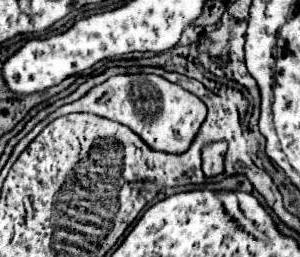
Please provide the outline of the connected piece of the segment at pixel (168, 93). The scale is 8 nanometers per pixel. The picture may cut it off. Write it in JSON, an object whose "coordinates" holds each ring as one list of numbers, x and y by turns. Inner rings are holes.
{"coordinates":[[130,73,130,75,112,75,102,85,92,87,78,101,62,105,60,109,50,113,44,121,40,121,24,139,34,139,38,135,40,125,48,125,56,117,62,117,62,115,68,115,74,111,96,113,100,117,118,121,118,123,130,127,134,133,138,133,142,137,142,141,146,141,146,145,150,145,152,149,168,151,168,153,186,151,194,139,194,133,206,119,206,105,190,91,186,91,180,85,170,83,168,79,154,75,154,73]]}

